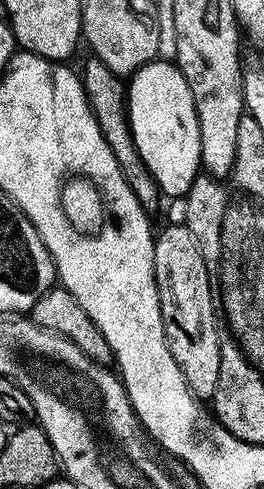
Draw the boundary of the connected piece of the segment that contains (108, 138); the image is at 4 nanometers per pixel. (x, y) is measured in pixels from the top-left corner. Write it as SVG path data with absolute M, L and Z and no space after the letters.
M102 66L94 67L81 72L87 101L95 115L97 126L101 126L101 134L105 134L105 142L109 142L117 162L123 168L123 174L126 176L129 186L139 197L139 202L144 209L151 210L151 207L155 204L155 196L157 197L157 185L155 177L144 167L143 159L139 157L135 139L131 134L131 119L127 114L128 85L125 83L124 77L113 74L113 70Z

